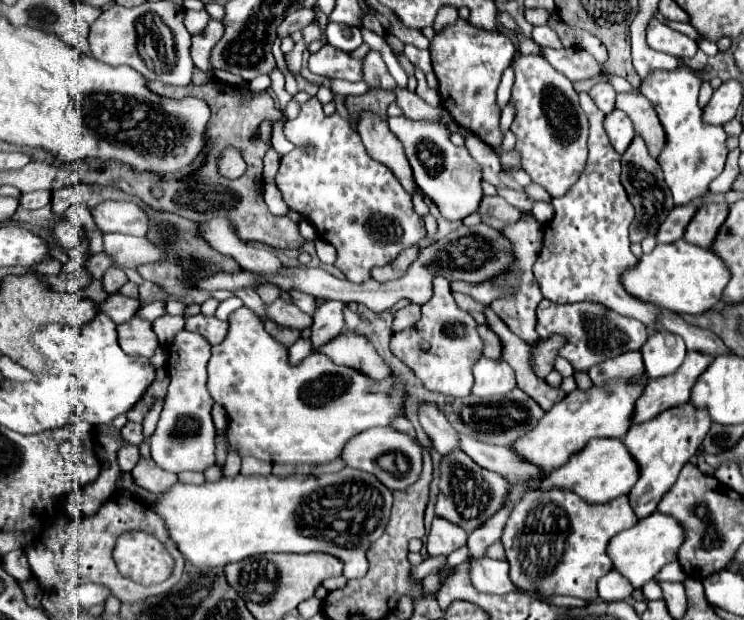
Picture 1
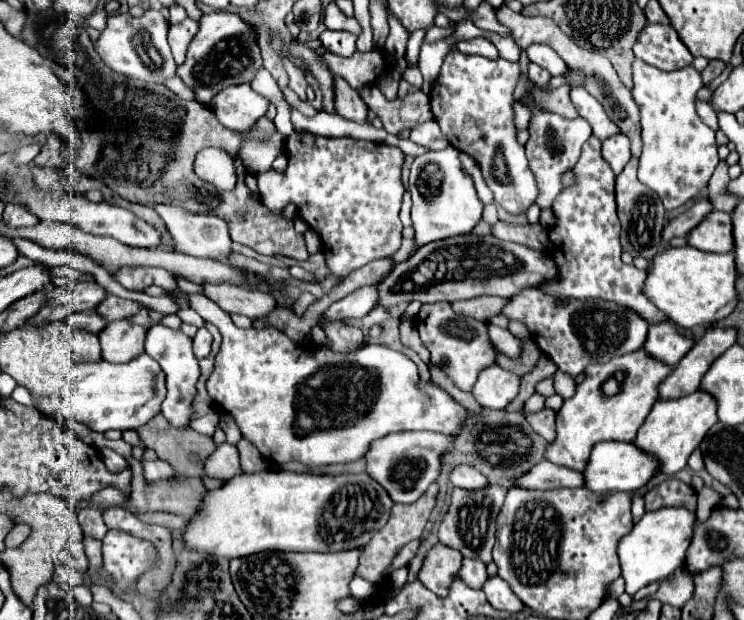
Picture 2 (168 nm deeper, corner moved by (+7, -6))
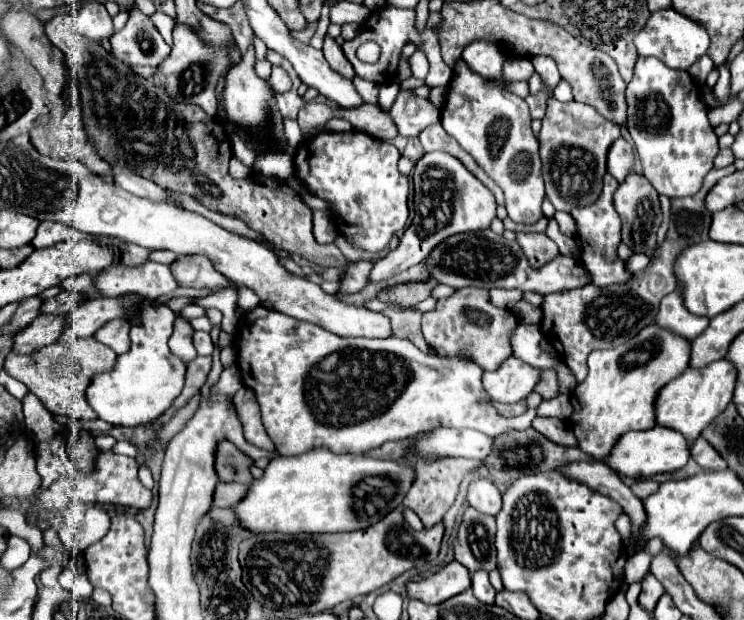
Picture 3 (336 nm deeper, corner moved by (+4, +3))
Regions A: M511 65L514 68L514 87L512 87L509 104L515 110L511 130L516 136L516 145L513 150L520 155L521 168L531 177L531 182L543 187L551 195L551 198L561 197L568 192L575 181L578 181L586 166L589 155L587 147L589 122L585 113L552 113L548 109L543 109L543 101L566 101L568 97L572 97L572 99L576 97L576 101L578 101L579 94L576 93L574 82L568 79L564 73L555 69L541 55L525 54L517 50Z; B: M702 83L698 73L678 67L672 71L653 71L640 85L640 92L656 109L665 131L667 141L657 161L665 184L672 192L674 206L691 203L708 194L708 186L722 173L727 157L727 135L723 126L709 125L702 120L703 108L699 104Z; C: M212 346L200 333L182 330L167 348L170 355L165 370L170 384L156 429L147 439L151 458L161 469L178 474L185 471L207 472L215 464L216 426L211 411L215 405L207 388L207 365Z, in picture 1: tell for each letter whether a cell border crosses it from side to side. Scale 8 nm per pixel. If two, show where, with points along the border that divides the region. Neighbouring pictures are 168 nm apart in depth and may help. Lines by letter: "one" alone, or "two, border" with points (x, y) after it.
A: one
B: one
C: one

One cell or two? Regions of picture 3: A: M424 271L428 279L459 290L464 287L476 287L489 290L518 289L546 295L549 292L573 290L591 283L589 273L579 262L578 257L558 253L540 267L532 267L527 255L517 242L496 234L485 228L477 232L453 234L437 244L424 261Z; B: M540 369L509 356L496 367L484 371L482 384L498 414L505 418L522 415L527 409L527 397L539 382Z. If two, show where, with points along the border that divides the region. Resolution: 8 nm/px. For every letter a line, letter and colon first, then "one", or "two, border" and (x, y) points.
A: one
B: two, border (526, 398), (523, 397), (511, 403), (491, 401)

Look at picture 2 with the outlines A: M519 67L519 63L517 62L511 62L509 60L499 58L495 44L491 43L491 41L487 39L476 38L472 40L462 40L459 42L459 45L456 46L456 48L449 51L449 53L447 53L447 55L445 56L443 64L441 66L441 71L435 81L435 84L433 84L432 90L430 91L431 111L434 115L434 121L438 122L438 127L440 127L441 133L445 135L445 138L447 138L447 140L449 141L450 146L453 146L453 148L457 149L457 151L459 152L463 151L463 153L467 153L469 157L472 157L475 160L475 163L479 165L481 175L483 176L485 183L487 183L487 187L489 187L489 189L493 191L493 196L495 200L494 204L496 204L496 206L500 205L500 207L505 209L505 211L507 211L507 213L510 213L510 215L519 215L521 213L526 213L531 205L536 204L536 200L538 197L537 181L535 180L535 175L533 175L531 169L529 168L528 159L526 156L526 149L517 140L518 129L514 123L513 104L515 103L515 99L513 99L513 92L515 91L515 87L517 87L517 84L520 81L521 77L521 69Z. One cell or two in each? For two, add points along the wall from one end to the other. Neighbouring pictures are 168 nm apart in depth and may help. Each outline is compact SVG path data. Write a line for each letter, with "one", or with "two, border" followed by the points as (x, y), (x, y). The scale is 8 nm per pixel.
A: two, border (455, 48), (467, 54), (476, 54), (492, 59), (498, 58)

